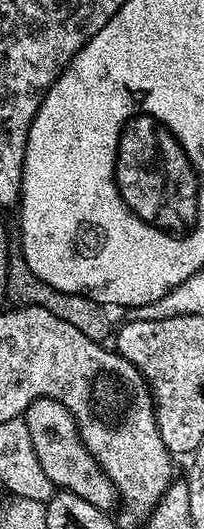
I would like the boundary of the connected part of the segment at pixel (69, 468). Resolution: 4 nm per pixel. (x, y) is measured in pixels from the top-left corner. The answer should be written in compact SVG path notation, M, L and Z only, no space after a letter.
M42 396L27 407L21 418L29 426L29 442L33 442L33 454L37 454L37 462L41 462L41 470L45 470L49 482L53 482L56 489L77 494L77 498L85 498L85 502L93 502L93 506L102 512L110 513L117 504L115 487L84 446L73 414L69 414L61 402Z

